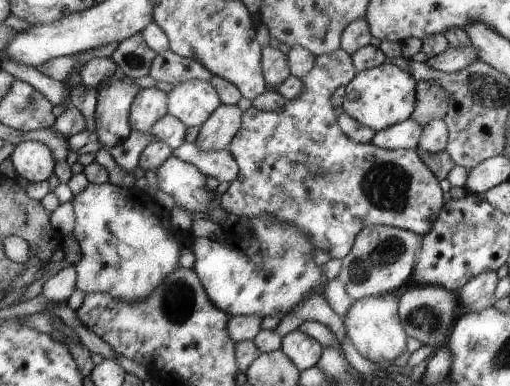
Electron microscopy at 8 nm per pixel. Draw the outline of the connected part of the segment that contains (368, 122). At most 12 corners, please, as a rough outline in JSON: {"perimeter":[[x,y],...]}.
{"perimeter":[[391,63],[358,71],[343,110],[379,131],[414,117],[418,81]]}

